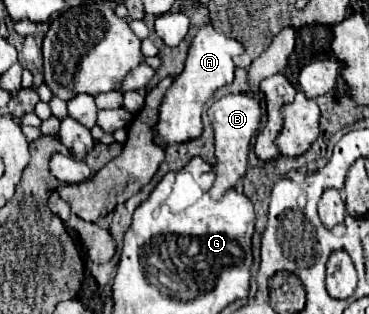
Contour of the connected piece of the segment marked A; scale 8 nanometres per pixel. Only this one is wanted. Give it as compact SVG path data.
M204 25L196 37L190 43L188 49L188 59L184 65L184 71L172 81L170 89L166 91L162 105L160 105L160 113L158 113L158 123L154 125L156 131L156 139L154 143L160 147L166 145L174 145L174 143L186 143L192 139L198 139L202 133L202 109L206 105L206 101L214 95L216 89L232 83L234 79L234 55L244 53L244 47L236 41L236 39L228 39L222 33L216 33L212 29L212 25Z

